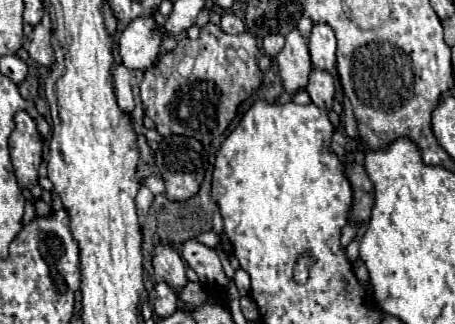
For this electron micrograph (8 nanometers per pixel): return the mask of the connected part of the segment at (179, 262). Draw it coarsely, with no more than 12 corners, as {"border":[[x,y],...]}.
{"border":[[161,242],[153,252],[155,272],[177,292],[187,284],[179,252]]}

